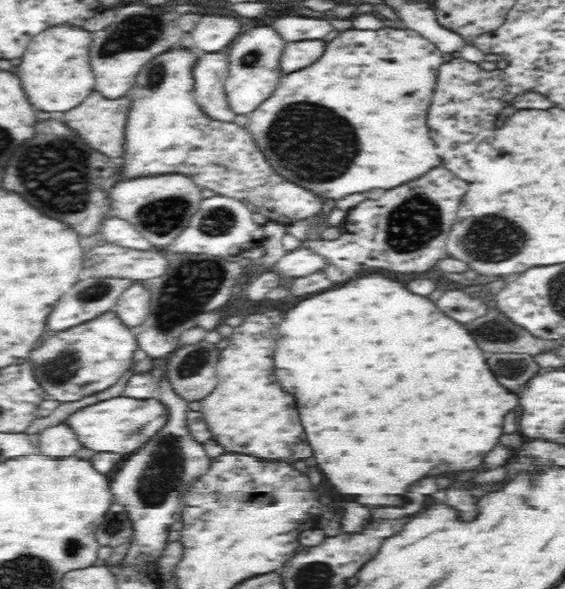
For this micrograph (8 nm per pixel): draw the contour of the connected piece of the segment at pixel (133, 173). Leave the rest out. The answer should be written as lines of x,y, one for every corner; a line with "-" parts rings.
177,47
170,52
161,53
152,58
140,71
135,84
127,94
130,108
127,113
125,134
123,134
124,154
116,161
116,182
138,181
139,178
155,178
164,174
183,174
201,190
213,190
215,194
225,195
235,200
250,200
253,206
271,210
285,220
283,225
291,225
299,220
313,219
323,208
319,197
309,194
281,178
267,160
263,158
261,150
255,146
255,140
249,130
237,124
216,124
212,117
206,115
195,101
193,77
191,70
197,56
188,48

